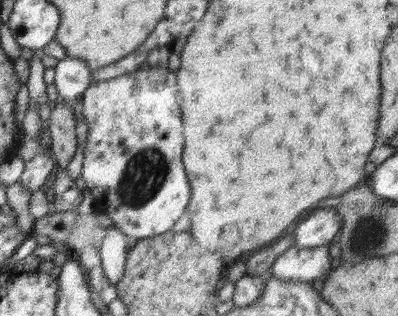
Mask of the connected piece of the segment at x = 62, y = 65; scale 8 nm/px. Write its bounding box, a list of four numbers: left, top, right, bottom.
[54,57,93,108]

